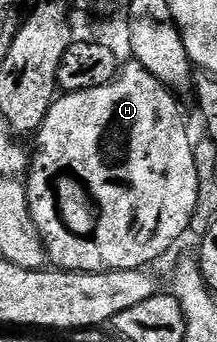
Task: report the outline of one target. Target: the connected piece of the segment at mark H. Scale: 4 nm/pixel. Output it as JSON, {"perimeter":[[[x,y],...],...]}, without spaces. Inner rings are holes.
{"perimeter":[[[128,60],[120,67],[120,73],[112,82],[98,88],[79,90],[73,94],[61,93],[46,112],[39,130],[34,135],[36,154],[31,155],[26,185],[28,188],[28,207],[34,224],[44,241],[44,251],[48,253],[48,262],[61,270],[77,270],[83,274],[101,274],[107,270],[138,270],[151,267],[155,258],[160,258],[180,237],[189,233],[191,217],[194,216],[195,204],[198,203],[198,173],[194,168],[194,138],[188,135],[184,127],[184,118],[180,115],[180,106],[176,103],[177,95],[164,86],[142,64]]]}

